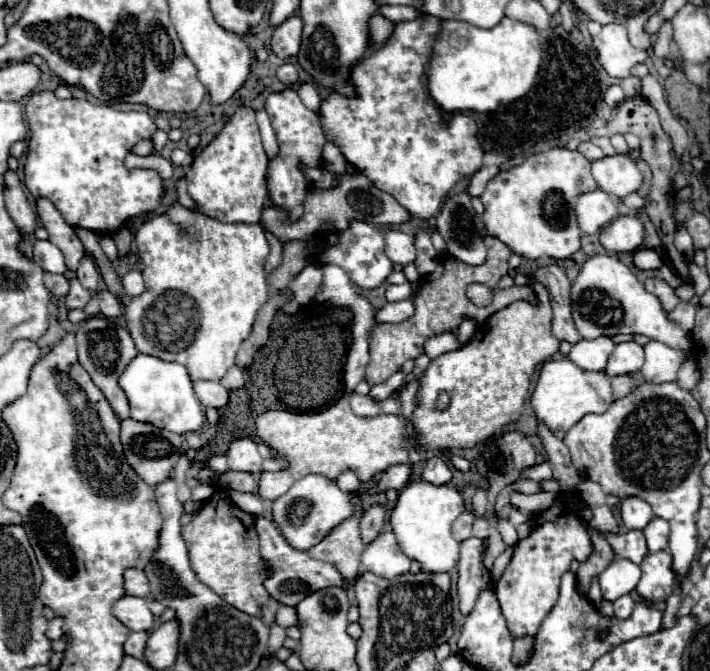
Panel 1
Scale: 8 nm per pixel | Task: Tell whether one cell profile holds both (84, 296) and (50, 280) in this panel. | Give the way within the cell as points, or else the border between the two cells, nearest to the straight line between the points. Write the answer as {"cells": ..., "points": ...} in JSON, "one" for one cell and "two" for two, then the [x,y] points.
{"cells":"two","points":[[65,298],[65,296],[69,293],[70,290],[69,280]]}

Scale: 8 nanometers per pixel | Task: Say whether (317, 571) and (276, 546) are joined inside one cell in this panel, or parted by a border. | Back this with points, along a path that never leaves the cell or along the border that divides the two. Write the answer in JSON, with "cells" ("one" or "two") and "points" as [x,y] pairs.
{"cells":"one","points":[[299,560]]}

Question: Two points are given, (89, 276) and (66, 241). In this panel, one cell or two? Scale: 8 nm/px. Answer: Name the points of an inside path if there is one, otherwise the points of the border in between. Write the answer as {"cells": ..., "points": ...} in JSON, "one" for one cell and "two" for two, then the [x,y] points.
{"cells":"two","points":[[76,271],[78,270],[79,262],[82,260],[83,254],[85,254]]}

